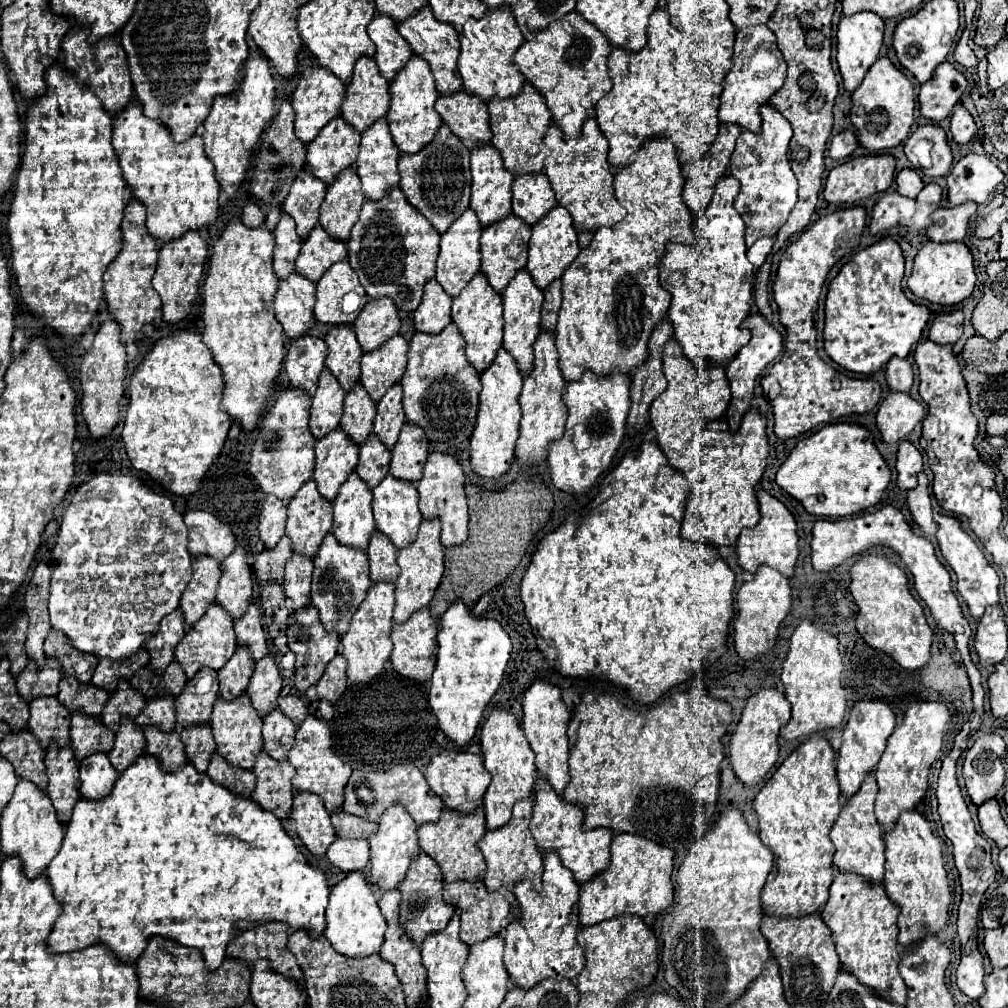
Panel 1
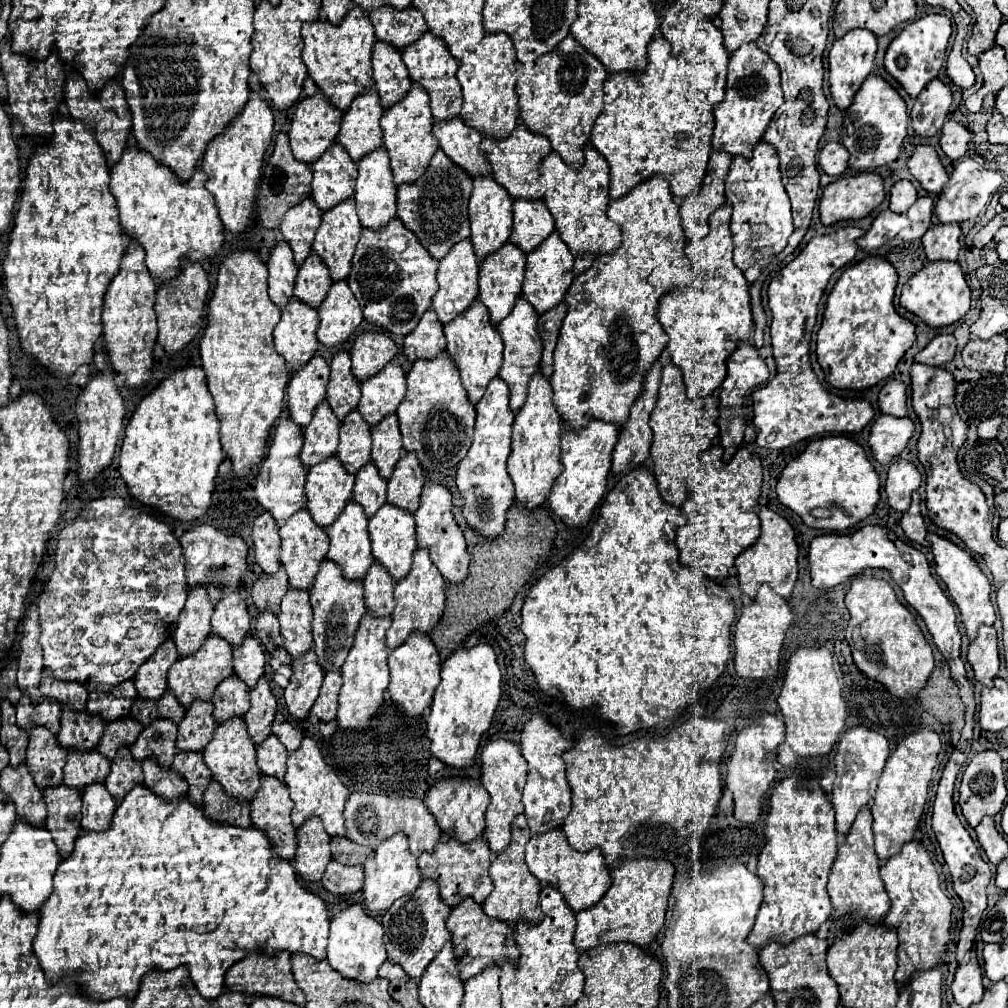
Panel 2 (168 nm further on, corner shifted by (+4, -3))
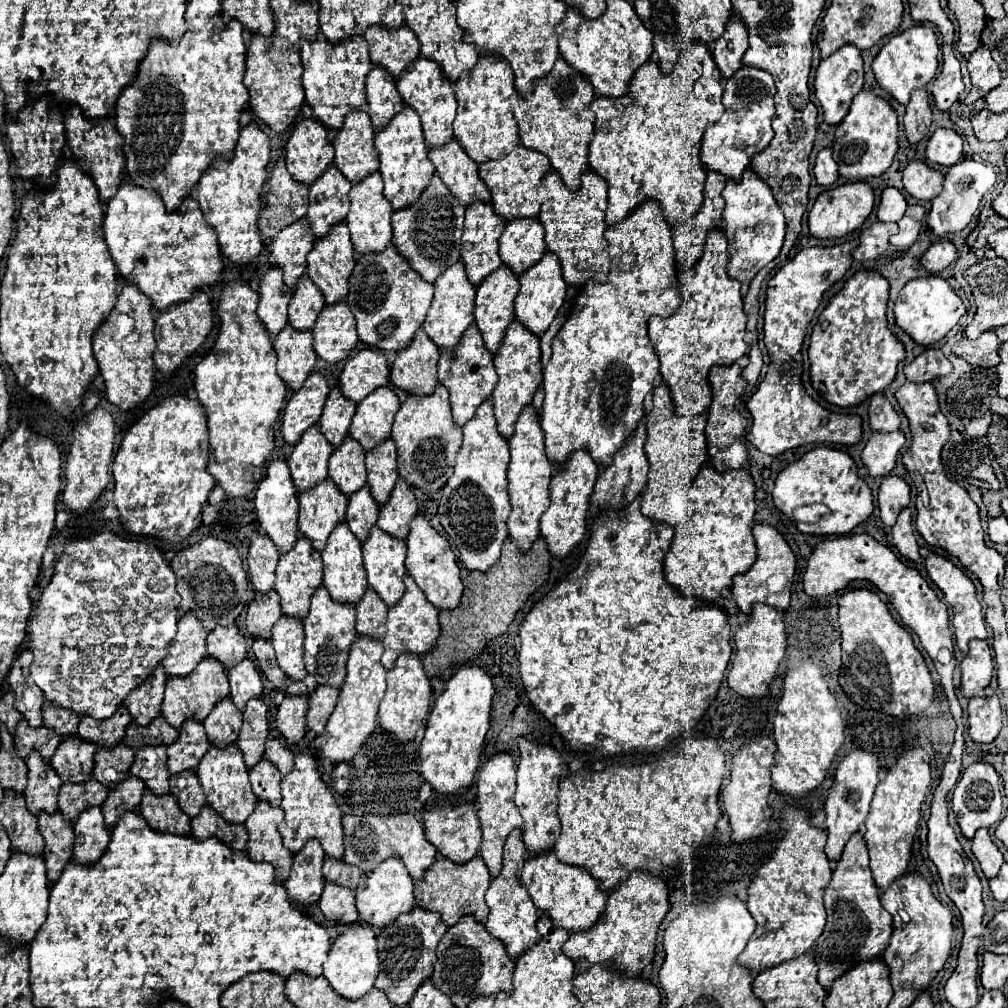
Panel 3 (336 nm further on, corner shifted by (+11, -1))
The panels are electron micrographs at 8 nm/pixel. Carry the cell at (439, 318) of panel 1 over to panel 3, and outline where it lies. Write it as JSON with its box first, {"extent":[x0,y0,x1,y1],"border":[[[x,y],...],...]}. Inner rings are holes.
{"extent":[391,328,439,394],"border":[[[419,328],[415,338],[397,352],[391,366],[391,382],[413,394],[429,394],[437,384],[437,360],[439,348]]]}

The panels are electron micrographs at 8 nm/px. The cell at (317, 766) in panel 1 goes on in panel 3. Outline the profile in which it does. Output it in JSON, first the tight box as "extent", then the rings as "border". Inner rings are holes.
{"extent":[279,754,343,858],"border":[[[295,754],[295,766],[281,780],[281,808],[285,810],[285,818],[279,824],[279,834],[283,836],[285,846],[291,852],[299,852],[309,838],[319,838],[325,854],[333,858],[343,856],[343,828],[341,828],[341,808],[335,802],[333,794],[321,780],[321,772],[317,762],[309,754]]]}

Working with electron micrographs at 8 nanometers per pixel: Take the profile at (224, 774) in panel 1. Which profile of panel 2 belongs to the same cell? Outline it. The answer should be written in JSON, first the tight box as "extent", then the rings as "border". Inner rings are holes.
{"extent":[202,782,252,828],"border":[[[210,782],[208,790],[204,792],[202,808],[204,808],[204,814],[214,822],[240,826],[240,828],[252,826],[250,804],[248,802],[236,802],[236,800],[228,798],[228,794],[216,782]]]}

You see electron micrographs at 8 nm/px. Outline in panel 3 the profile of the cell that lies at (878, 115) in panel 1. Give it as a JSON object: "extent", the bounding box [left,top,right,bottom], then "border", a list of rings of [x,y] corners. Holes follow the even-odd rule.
{"extent":[833,90,899,182],"border":[[[861,90],[853,104],[837,126],[835,142],[833,142],[833,160],[839,164],[839,174],[849,182],[857,182],[869,176],[881,176],[893,162],[893,156],[899,148],[897,144],[897,112],[889,104],[889,100],[877,96],[871,90]]]}

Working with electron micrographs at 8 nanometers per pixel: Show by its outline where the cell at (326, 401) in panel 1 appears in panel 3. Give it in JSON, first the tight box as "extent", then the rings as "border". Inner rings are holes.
{"extent":[287,424,333,492],"border":[[[313,424],[313,428],[307,428],[301,440],[293,446],[293,452],[287,460],[291,478],[299,492],[327,478],[327,460],[331,452],[333,452],[333,446],[321,434],[319,424]]]}

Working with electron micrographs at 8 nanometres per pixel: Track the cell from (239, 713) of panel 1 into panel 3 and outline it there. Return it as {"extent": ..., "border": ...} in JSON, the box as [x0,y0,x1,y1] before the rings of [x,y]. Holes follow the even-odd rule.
{"extent":[197,742,257,824],"border":[[[235,742],[227,744],[225,748],[209,746],[207,754],[199,762],[197,776],[199,776],[201,788],[203,788],[205,796],[207,796],[207,804],[213,806],[213,810],[217,810],[227,822],[243,824],[249,818],[249,814],[255,810],[257,796],[251,790],[249,772],[247,772],[245,760],[241,756],[241,750],[237,748]]]}

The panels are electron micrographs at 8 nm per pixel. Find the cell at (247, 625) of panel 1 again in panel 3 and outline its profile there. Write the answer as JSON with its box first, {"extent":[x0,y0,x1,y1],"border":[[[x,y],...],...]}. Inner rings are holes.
{"extent":[227,658,263,708],"border":[[[251,658],[241,660],[241,664],[235,664],[227,670],[229,684],[231,684],[231,700],[237,708],[245,708],[247,700],[253,696],[261,696],[263,682],[259,676],[259,670]]]}

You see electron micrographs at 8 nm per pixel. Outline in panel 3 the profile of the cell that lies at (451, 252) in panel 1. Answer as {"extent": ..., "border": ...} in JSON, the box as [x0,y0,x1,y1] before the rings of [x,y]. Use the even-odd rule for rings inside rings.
{"extent":[423,260,477,350],"border":[[[459,260],[457,264],[449,266],[437,280],[435,280],[435,296],[431,302],[431,308],[427,312],[427,318],[423,322],[423,330],[427,332],[427,336],[441,348],[451,350],[461,334],[465,332],[465,328],[473,322],[473,308],[475,308],[475,292],[477,288],[467,280],[465,274],[465,266]]]}

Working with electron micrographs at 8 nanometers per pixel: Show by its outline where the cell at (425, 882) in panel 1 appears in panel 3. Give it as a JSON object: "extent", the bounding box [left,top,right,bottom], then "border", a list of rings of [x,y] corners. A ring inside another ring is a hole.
{"extent":[375,908,447,1004],"border":[[[417,908],[409,914],[401,914],[393,924],[385,926],[377,936],[381,972],[375,980],[375,988],[383,990],[391,1004],[407,1004],[413,998],[413,992],[419,988],[421,980],[429,978],[435,964],[435,948],[445,934],[447,926],[441,920],[439,912],[429,912]]]}

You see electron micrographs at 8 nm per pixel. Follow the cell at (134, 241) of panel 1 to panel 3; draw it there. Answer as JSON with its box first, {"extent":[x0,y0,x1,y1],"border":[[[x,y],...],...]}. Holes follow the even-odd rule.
{"extent":[93,284,155,410],"border":[[[125,284],[117,296],[117,304],[113,306],[107,320],[97,328],[93,334],[93,354],[99,362],[101,376],[105,378],[105,392],[107,400],[111,404],[117,404],[121,410],[135,408],[141,404],[153,390],[153,350],[155,350],[155,338],[153,338],[153,304],[149,304],[149,298],[135,286]]]}

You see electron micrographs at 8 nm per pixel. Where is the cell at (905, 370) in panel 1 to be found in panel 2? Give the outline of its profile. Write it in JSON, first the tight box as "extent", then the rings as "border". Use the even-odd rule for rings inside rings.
{"extent":[878,380,906,416],"border":[[[888,380],[878,394],[878,406],[884,414],[906,416],[906,386],[900,380]]]}

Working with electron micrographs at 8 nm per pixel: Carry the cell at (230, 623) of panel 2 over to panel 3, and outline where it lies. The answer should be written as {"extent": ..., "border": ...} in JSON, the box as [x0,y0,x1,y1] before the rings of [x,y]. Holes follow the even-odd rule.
{"extent":[207,626,247,668],"border":[[[217,626],[207,636],[207,656],[221,660],[225,668],[231,668],[247,656],[247,640],[237,626]]]}

